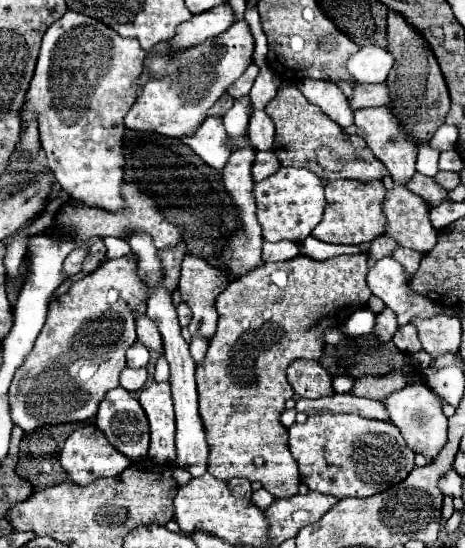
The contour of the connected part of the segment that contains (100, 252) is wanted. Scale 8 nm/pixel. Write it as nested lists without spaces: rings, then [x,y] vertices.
[[[96,241],[92,247],[90,247],[90,253],[88,253],[88,257],[86,257],[86,261],[84,261],[84,273],[92,273],[102,261],[104,261],[104,257],[106,257],[106,247],[104,247],[104,243],[102,241]]]

